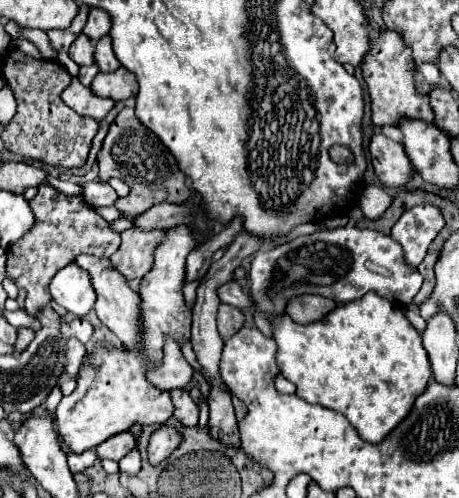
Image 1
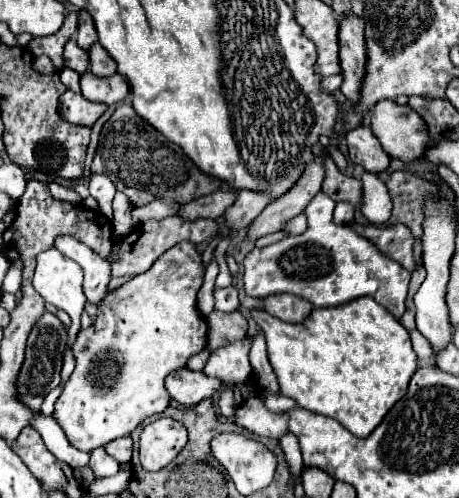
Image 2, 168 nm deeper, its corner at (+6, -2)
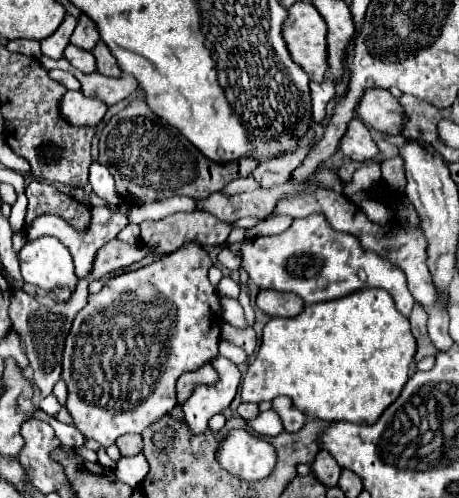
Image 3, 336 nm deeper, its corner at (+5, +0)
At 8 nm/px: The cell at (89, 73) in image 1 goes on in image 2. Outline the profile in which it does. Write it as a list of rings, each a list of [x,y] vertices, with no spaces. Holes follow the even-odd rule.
[[[61,69],[59,77],[61,77],[61,83],[67,89],[71,89],[73,93],[81,93],[81,89],[79,89],[79,73],[75,73],[73,69]]]

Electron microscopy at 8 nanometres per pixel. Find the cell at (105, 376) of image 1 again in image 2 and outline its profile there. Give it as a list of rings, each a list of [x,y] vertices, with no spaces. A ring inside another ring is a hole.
[[[181,241],[181,243],[177,243],[175,247],[171,247],[167,253],[163,253],[163,255],[153,263],[153,267],[151,267],[147,273],[135,275],[133,279],[129,279],[127,283],[123,283],[123,285],[117,287],[115,291],[107,293],[107,297],[99,303],[97,317],[95,317],[93,325],[89,325],[87,329],[81,329],[81,331],[77,333],[77,339],[75,339],[73,345],[71,345],[71,351],[73,351],[73,357],[75,357],[75,369],[73,369],[73,373],[71,373],[71,377],[69,377],[69,381],[67,381],[67,385],[65,385],[65,389],[63,389],[63,393],[61,393],[61,397],[57,399],[57,403],[55,403],[55,413],[53,413],[55,421],[61,425],[61,429],[65,431],[65,435],[67,435],[67,439],[69,439],[69,443],[71,443],[73,447],[77,447],[77,449],[81,449],[81,451],[93,451],[93,449],[97,449],[97,447],[103,447],[103,445],[107,445],[109,441],[117,439],[117,437],[131,435],[131,433],[139,427],[139,423],[141,423],[143,419],[147,419],[147,417],[151,417],[151,415],[159,415],[159,413],[163,413],[163,411],[167,409],[167,405],[169,405],[169,401],[171,401],[171,395],[169,395],[167,389],[165,389],[165,377],[167,377],[169,373],[173,373],[173,371],[183,369],[185,363],[187,363],[187,359],[189,359],[191,355],[195,355],[195,353],[199,353],[199,351],[203,351],[203,349],[207,347],[207,329],[209,329],[209,327],[207,327],[203,315],[201,315],[199,309],[197,309],[197,293],[199,293],[199,289],[201,289],[201,285],[203,285],[203,275],[205,275],[205,265],[203,265],[203,261],[201,261],[201,253],[197,251],[195,243]]]

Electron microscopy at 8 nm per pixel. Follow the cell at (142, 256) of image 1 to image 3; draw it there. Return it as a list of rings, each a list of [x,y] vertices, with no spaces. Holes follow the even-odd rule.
[[[192,211],[192,213],[174,213],[174,215],[168,215],[164,219],[158,219],[158,221],[144,221],[144,223],[140,223],[140,229],[142,229],[142,233],[140,233],[142,245],[146,249],[150,249],[152,257],[162,257],[162,255],[176,251],[186,241],[198,241],[204,247],[206,245],[222,245],[232,227],[224,221],[214,219],[214,215],[210,215],[210,213]]]

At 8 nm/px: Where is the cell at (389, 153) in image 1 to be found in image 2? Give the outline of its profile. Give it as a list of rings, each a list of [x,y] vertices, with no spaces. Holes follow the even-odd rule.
[[[361,125],[347,135],[349,159],[361,165],[365,171],[381,173],[389,167],[389,155],[383,151],[379,139],[367,125]]]

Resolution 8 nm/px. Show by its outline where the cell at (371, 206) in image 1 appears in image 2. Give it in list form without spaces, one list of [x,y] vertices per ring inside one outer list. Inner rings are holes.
[[[367,171],[361,175],[361,181],[363,181],[363,207],[361,207],[363,215],[371,223],[377,225],[385,223],[391,213],[391,199],[385,183],[379,179],[379,175]]]

